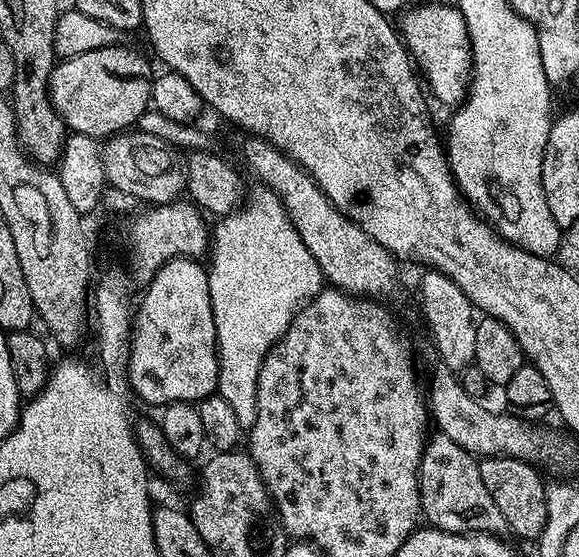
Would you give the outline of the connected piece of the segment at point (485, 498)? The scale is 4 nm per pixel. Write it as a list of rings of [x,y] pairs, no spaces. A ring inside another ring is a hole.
[[[436,431],[423,446],[419,467],[419,507],[422,519],[442,532],[488,532],[490,536],[500,538],[509,532],[505,514],[501,514],[497,502],[493,502],[493,494],[489,494],[485,487],[485,478],[481,478],[479,460],[457,446],[457,442],[445,438],[441,431]]]

